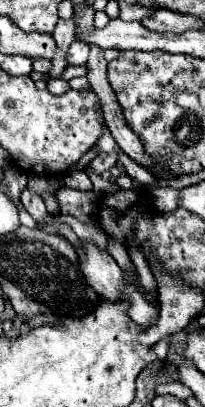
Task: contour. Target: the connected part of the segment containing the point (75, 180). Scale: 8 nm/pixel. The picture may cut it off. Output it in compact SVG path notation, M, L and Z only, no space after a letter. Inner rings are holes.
M72 171L64 177L64 185L72 187L72 189L80 189L80 191L92 191L92 181L88 179L88 175L84 171Z

